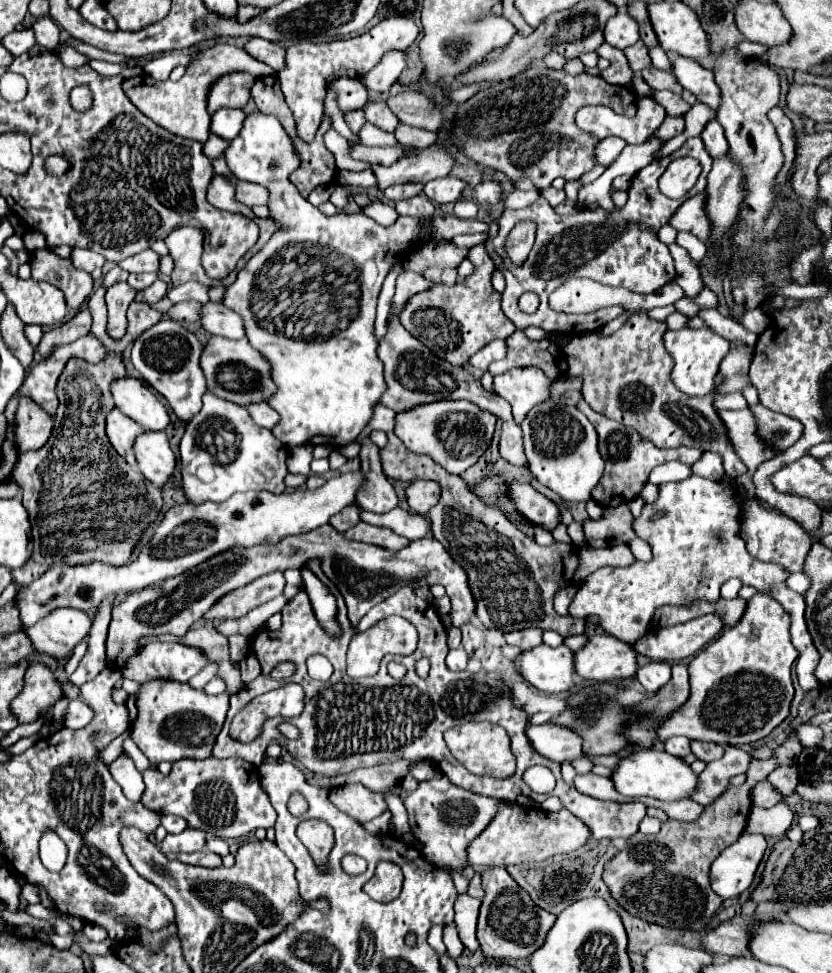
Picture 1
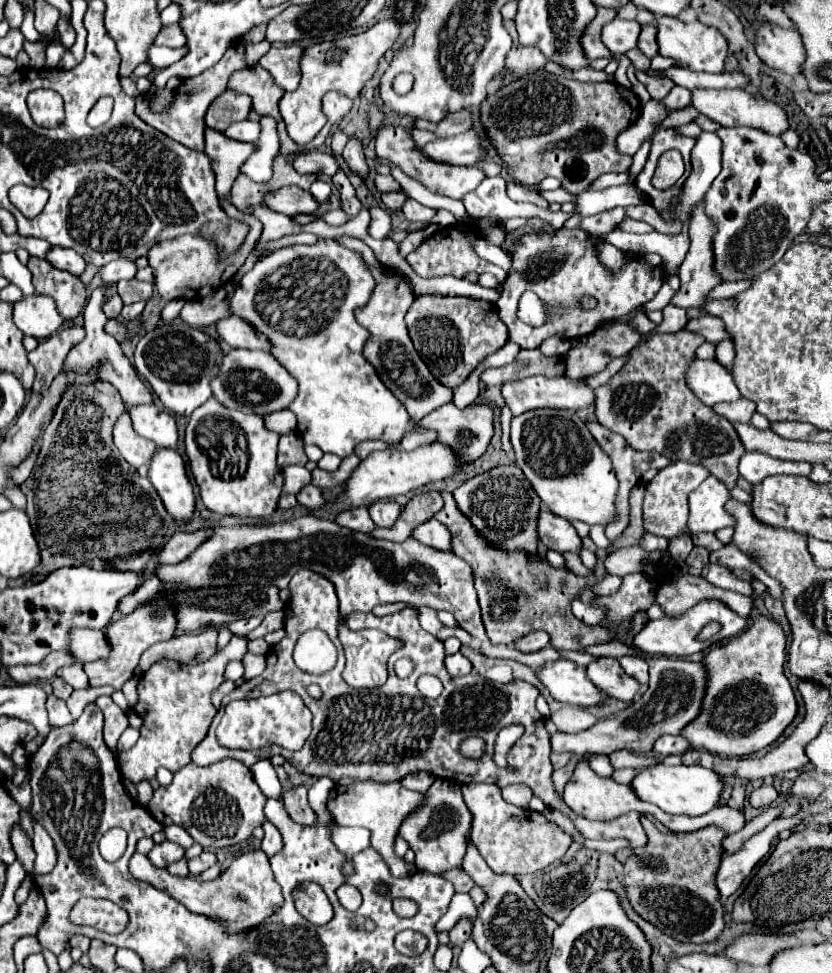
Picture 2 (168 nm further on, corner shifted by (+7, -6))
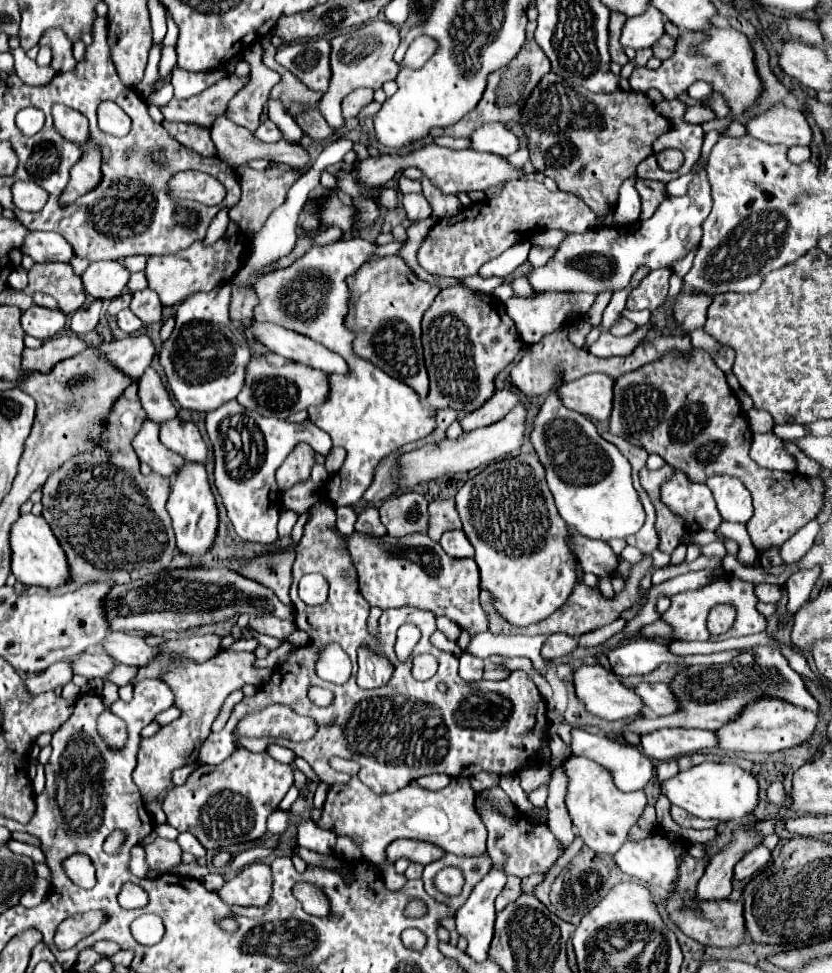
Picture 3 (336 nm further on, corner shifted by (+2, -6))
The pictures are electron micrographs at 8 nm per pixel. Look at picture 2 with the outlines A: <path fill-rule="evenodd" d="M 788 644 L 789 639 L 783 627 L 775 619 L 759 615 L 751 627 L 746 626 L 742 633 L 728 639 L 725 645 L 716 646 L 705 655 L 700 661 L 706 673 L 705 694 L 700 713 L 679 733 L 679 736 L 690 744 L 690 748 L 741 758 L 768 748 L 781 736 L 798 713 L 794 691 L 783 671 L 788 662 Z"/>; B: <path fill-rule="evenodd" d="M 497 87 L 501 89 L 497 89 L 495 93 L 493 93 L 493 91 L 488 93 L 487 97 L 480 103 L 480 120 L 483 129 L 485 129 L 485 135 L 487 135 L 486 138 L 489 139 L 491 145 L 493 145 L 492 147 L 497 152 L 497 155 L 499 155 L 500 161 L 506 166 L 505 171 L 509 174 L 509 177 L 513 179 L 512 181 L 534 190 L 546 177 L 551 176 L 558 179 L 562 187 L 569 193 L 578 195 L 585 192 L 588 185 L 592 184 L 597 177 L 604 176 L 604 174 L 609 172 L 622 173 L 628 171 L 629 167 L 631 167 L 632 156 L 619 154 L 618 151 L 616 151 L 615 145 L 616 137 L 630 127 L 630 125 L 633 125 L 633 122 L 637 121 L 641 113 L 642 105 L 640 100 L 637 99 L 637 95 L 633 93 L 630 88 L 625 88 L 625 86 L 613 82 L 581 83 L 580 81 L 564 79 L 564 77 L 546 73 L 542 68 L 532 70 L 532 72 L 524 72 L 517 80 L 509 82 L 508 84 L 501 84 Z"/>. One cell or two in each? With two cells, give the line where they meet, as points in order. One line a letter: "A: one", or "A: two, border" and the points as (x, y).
A: one
B: one

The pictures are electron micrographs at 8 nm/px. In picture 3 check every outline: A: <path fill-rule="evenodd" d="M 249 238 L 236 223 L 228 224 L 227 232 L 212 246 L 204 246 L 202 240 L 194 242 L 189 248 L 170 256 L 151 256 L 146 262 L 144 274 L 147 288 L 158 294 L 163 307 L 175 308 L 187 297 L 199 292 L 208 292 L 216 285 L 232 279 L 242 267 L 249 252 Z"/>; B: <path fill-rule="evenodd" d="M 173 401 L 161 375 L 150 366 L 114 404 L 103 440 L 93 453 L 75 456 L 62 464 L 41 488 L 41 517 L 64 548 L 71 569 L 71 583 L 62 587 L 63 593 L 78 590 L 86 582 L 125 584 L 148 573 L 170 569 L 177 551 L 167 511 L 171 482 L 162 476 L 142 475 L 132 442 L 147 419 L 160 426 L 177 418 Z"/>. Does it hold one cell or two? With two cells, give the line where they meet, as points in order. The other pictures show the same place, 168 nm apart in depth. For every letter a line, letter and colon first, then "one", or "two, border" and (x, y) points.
A: one
B: two, border (137, 382), (138, 401), (148, 418)

